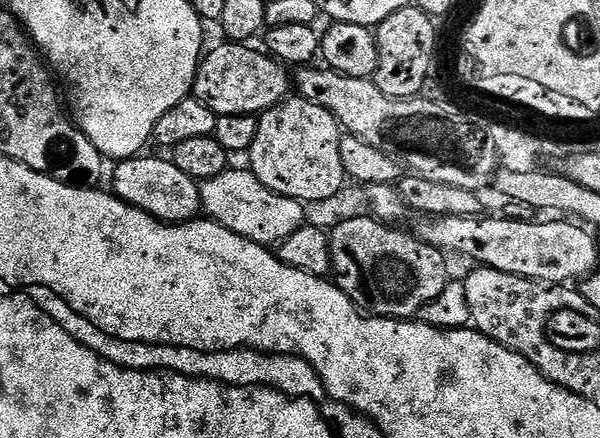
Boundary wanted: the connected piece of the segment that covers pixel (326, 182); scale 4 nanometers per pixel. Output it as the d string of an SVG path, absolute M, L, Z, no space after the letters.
M289 98L258 117L258 138L246 153L250 171L270 190L286 198L294 198L305 205L320 204L332 200L346 185L340 123L326 110L326 106L314 106L314 102Z

